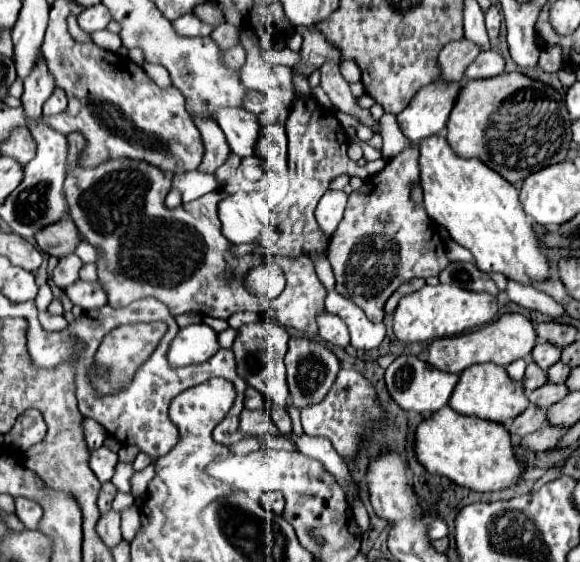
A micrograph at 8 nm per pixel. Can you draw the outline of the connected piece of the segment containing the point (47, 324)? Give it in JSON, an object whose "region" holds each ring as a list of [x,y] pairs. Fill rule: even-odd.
{"region":[[[48,312],[40,314],[40,324],[46,332],[56,332],[56,330],[64,330],[68,326],[64,316],[50,316]]]}

